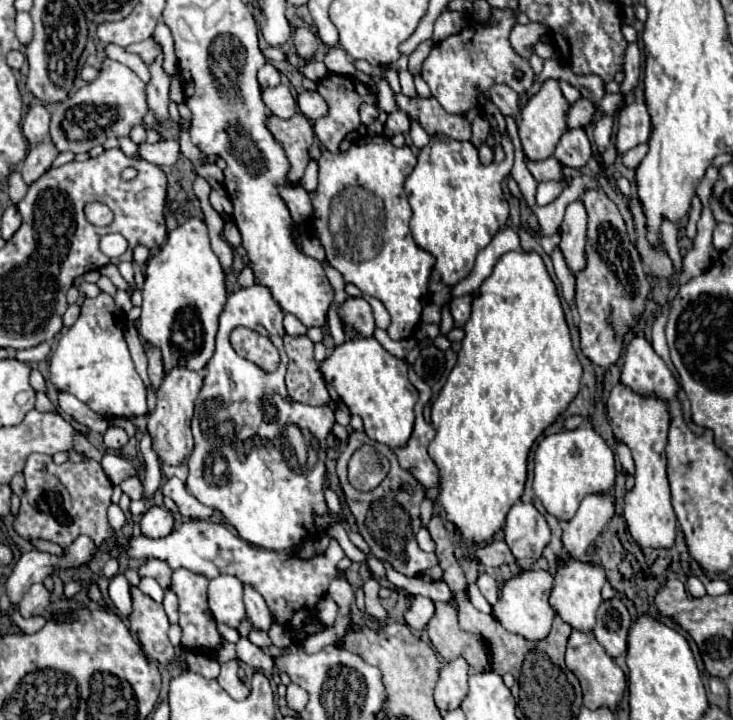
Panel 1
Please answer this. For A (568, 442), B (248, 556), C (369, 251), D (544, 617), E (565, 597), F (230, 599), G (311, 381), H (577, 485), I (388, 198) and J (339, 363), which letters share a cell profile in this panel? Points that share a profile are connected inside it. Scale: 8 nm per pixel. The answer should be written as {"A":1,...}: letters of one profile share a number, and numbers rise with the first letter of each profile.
{"A":1,"B":2,"C":3,"D":4,"E":5,"F":6,"G":7,"H":1,"I":3,"J":8}

